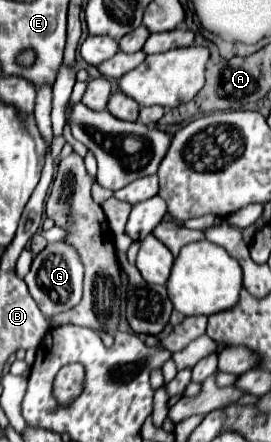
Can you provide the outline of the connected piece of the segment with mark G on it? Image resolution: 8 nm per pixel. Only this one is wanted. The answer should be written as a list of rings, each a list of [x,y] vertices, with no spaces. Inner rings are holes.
[[[48,243],[46,249],[42,249],[38,255],[34,255],[34,261],[32,261],[30,271],[24,277],[24,281],[28,285],[28,293],[38,303],[42,313],[46,317],[54,317],[80,303],[82,277],[84,277],[84,265],[80,261],[78,251],[70,243]]]

